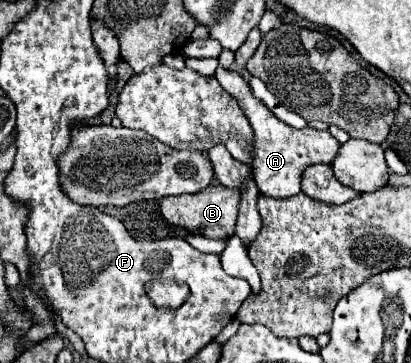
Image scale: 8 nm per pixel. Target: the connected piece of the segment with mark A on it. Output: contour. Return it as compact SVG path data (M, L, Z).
M226 68L216 70L216 80L220 86L238 100L240 108L244 110L244 116L252 124L254 142L252 142L252 172L254 180L258 184L260 194L266 194L270 198L288 198L300 192L300 180L306 166L312 166L316 162L330 164L336 158L336 152L340 148L340 142L328 132L328 130L316 130L316 128L302 128L296 130L284 122L280 122L260 100L256 100L250 94L248 82L238 74L230 72Z

